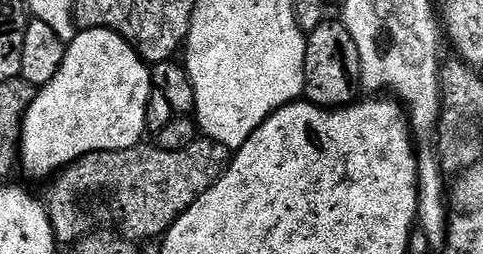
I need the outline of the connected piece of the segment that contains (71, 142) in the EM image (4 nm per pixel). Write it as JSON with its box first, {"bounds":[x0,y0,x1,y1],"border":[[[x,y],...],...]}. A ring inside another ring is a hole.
{"bounds":[18,29,153,178],"border":[[[84,29],[76,32],[75,38],[67,45],[67,50],[57,75],[53,75],[53,79],[49,79],[49,83],[36,92],[35,97],[31,100],[30,107],[27,108],[27,113],[23,117],[23,128],[19,138],[18,151],[18,156],[21,158],[21,169],[23,165],[24,171],[31,177],[48,176],[47,178],[50,178],[58,173],[60,169],[67,168],[77,159],[81,159],[90,153],[108,153],[118,149],[132,149],[134,145],[138,145],[144,140],[143,132],[147,129],[147,104],[151,101],[151,95],[153,97],[151,70],[147,62],[135,52],[135,48],[124,37],[108,29]]]}

